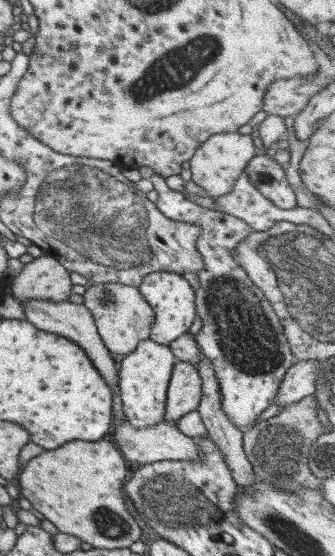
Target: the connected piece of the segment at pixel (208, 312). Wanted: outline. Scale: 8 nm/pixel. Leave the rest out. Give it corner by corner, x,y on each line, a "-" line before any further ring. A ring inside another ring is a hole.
152,174
149,180
158,196
154,205
164,217
200,229
196,236
196,251
204,265
197,273
194,305
202,326
193,338
214,369
224,415
230,419
230,424
244,433
272,403
282,377
296,361
269,301
231,255
238,242
253,230
243,219
187,200
182,193
169,189
160,175

